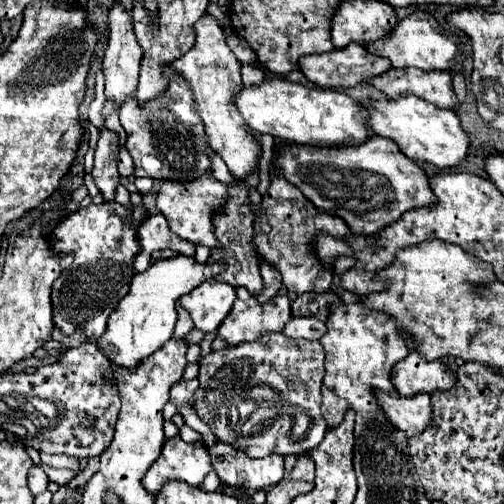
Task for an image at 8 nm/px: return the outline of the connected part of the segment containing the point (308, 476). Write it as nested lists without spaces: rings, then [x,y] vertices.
[[[307,453],[299,455],[293,471],[289,473],[289,477],[291,479],[301,479],[301,481],[313,481],[313,477],[315,477],[315,463],[313,463],[313,459]]]

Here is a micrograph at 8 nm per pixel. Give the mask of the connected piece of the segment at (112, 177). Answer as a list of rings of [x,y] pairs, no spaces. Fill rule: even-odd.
[[[101,129],[97,149],[95,149],[95,167],[91,171],[93,181],[103,195],[103,201],[115,201],[115,191],[119,187],[119,171],[117,171],[117,133],[109,129]]]

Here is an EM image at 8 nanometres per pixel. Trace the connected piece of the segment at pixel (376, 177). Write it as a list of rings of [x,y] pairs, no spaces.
[[[371,135],[363,145],[353,147],[281,145],[277,169],[321,213],[341,217],[355,235],[373,235],[397,221],[407,209],[435,203],[423,169],[403,155],[395,141],[379,135]]]

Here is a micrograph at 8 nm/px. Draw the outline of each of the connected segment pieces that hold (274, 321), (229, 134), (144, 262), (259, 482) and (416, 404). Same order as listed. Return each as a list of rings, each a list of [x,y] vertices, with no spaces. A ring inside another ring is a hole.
[[[239,287],[237,289],[237,301],[235,301],[231,313],[223,319],[223,325],[219,325],[217,337],[221,337],[223,341],[227,341],[227,345],[235,347],[239,343],[257,341],[259,337],[263,337],[267,333],[283,331],[283,327],[287,325],[289,319],[291,319],[291,301],[289,301],[289,297],[277,295],[271,301],[267,301],[265,305],[261,305],[255,295],[247,293],[247,289],[243,289],[243,287]]]
[[[205,13],[197,21],[195,33],[197,33],[195,47],[177,59],[173,63],[173,69],[191,83],[191,89],[195,93],[195,103],[199,105],[199,115],[203,117],[211,149],[225,161],[229,173],[235,179],[237,177],[245,179],[249,173],[257,169],[257,163],[261,157],[261,143],[253,137],[253,133],[245,129],[245,121],[243,117],[239,117],[239,111],[233,105],[233,97],[243,85],[241,73],[239,73],[241,63],[227,47],[223,29],[217,25],[217,21],[209,13]]]
[[[161,213],[149,215],[139,227],[137,237],[141,243],[141,253],[135,257],[135,273],[144,272],[149,267],[151,253],[157,249],[173,249],[187,257],[195,255],[195,245],[173,235],[167,225],[167,219]]]
[[[217,443],[215,447],[211,447],[209,455],[215,473],[229,487],[245,491],[269,489],[285,477],[285,467],[283,467],[285,461],[281,455],[253,459],[247,457],[245,451],[225,443]]]
[[[377,393],[377,399],[387,413],[389,421],[407,433],[407,437],[423,433],[431,425],[431,397],[427,393],[417,393],[415,397],[391,397],[387,393]]]

